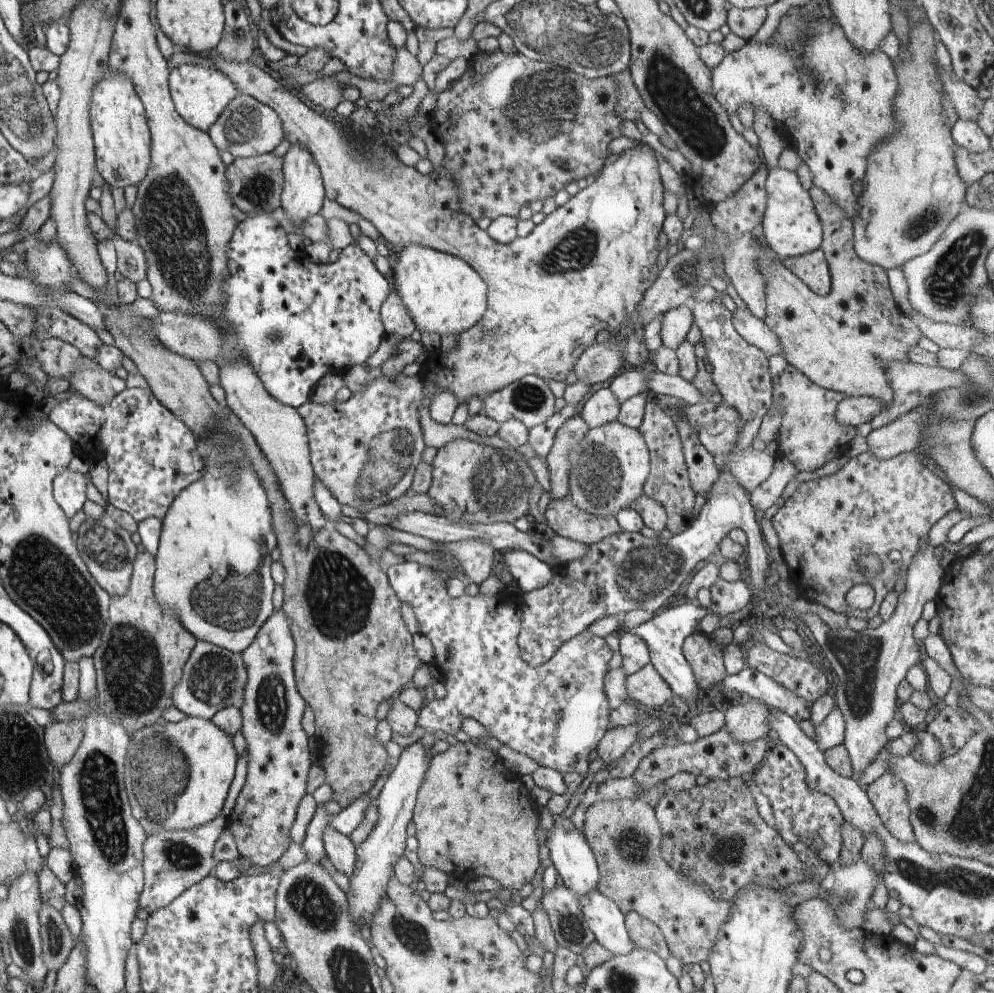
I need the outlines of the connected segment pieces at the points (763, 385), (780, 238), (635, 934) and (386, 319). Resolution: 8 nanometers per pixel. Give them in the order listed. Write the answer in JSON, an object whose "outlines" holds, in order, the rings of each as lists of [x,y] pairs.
{"outlines":[[[[690,301],[690,309],[693,315],[693,324],[696,324],[700,328],[701,341],[706,349],[705,362],[710,363],[712,366],[712,380],[716,384],[716,388],[720,392],[723,403],[732,406],[736,412],[740,414],[740,438],[738,442],[733,446],[736,450],[744,450],[748,446],[752,445],[752,441],[756,436],[759,436],[759,430],[764,416],[770,408],[773,407],[773,382],[771,374],[769,372],[768,357],[758,350],[758,348],[752,348],[752,344],[748,344],[733,326],[733,316],[725,308],[720,301],[713,302],[695,302]]],[[[782,168],[768,170],[765,181],[766,209],[762,220],[764,238],[773,253],[782,258],[803,256],[821,248],[822,224],[816,214],[814,204],[798,176]]],[[[629,911],[625,915],[626,930],[632,938],[632,942],[639,947],[639,949],[648,949],[655,954],[658,954],[662,959],[666,960],[671,956],[670,948],[666,943],[666,938],[656,924],[649,922],[635,911]]],[[[392,290],[384,300],[380,314],[386,334],[398,334],[402,339],[410,339],[410,334],[416,328],[415,322],[396,290]]]]}

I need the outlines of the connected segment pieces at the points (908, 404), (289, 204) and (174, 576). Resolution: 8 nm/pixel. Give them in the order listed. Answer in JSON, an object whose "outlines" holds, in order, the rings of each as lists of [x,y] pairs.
{"outlines":[[[[894,360],[894,362],[890,362],[890,366],[886,368],[886,372],[888,372],[888,374],[886,374],[886,376],[888,376],[888,382],[890,382],[890,386],[892,386],[894,390],[894,402],[892,402],[892,406],[887,407],[884,412],[870,421],[872,430],[886,427],[900,416],[917,409],[917,400],[919,398],[924,399],[924,396],[929,396],[946,388],[962,386],[962,384],[966,382],[964,372],[962,372],[961,369],[947,370],[937,366],[922,366],[912,363],[911,361],[898,362],[898,360]]],[[[293,144],[283,156],[284,180],[281,207],[286,218],[296,225],[320,212],[324,187],[312,153]]],[[[222,428],[213,429],[203,441],[210,454],[209,467],[204,476],[181,492],[162,520],[156,555],[155,597],[162,608],[174,610],[180,616],[180,624],[184,624],[198,642],[206,641],[242,653],[251,646],[260,627],[273,613],[270,552],[277,547],[278,541],[272,516],[268,514],[271,504],[267,493],[239,441]]]]}

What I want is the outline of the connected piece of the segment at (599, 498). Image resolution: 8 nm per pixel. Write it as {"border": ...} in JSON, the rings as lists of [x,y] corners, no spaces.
{"border":[[[617,421],[589,429],[570,450],[567,459],[570,463],[568,498],[578,509],[598,518],[615,518],[620,510],[630,508],[644,494],[644,482],[650,476],[650,454],[642,434]]]}

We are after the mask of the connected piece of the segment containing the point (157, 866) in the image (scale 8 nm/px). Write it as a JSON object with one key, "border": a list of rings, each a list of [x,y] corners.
{"border":[[[218,815],[212,822],[208,822],[203,826],[186,830],[162,830],[160,834],[150,834],[147,840],[144,840],[143,875],[145,884],[139,899],[144,915],[168,906],[168,904],[172,903],[172,900],[178,898],[183,892],[207,878],[208,874],[212,872],[212,868],[214,868],[214,858],[212,858],[214,842],[222,834],[222,830],[226,828],[226,820],[229,820],[229,818]]]}

